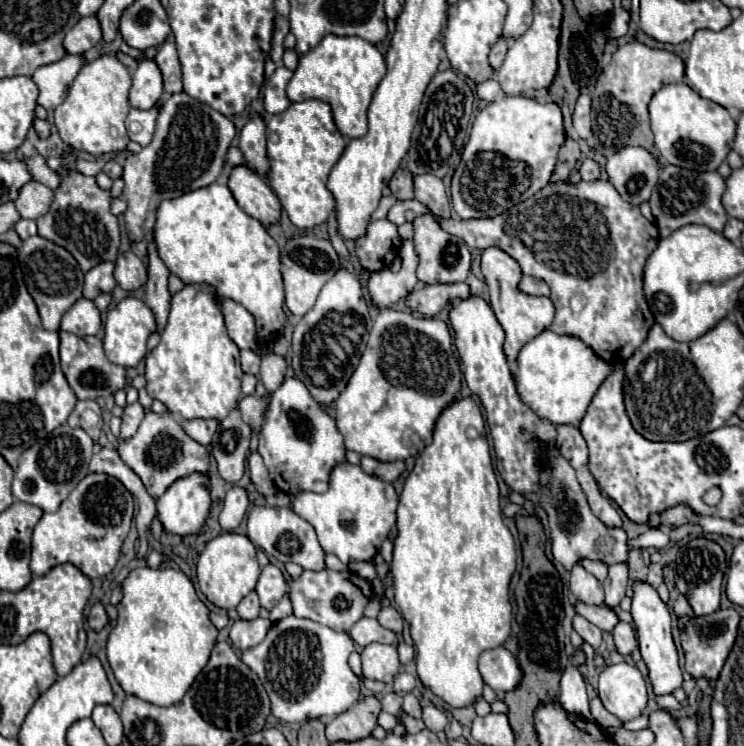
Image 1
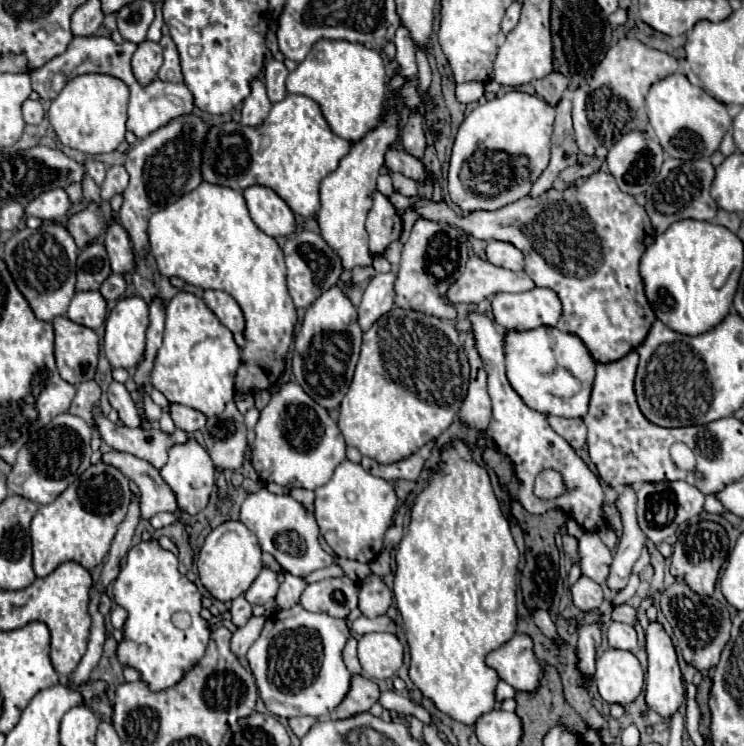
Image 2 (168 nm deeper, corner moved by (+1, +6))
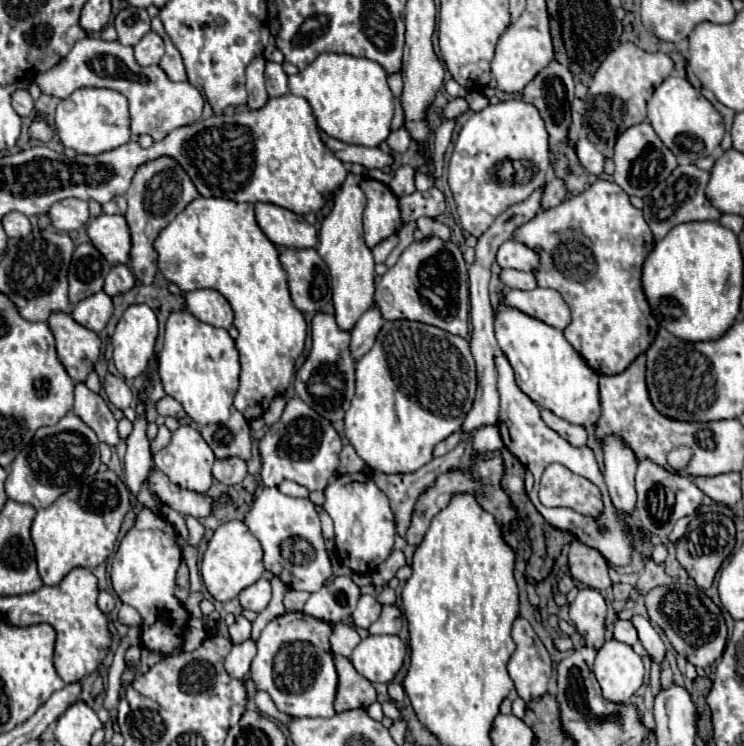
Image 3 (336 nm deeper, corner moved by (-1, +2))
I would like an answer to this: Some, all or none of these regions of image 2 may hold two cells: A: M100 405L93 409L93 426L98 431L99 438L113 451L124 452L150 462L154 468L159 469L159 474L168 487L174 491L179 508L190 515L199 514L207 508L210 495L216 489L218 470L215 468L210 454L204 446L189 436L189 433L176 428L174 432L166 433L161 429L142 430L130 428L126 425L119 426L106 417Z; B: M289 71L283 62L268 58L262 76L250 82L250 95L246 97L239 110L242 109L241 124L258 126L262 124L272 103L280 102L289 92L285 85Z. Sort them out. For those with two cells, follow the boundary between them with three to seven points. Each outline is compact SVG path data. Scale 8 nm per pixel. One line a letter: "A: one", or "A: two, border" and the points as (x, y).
A: two, border (188, 435), (184, 441), (176, 442), (168, 450), (166, 460), (159, 469)
B: two, border (262, 76), (266, 95), (272, 102)

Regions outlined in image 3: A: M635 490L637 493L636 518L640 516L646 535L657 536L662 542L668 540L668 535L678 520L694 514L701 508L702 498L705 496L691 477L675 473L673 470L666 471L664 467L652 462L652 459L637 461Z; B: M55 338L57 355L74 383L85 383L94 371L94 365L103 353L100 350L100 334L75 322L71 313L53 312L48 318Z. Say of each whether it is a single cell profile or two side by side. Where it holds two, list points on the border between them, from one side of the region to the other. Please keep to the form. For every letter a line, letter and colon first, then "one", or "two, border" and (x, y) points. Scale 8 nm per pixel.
A: one
B: one

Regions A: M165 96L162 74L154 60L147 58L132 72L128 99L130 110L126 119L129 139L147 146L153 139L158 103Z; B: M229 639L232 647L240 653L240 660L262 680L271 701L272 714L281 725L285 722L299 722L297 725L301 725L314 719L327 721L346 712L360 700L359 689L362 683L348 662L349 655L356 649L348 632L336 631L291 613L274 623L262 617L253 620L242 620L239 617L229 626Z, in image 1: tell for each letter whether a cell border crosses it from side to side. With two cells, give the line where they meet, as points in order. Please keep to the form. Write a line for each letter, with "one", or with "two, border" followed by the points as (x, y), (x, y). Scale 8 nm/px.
A: two, border (157, 106), (155, 105), (146, 110), (130, 107)
B: two, border (272, 623), (266, 632), (266, 636), (261, 641), (240, 653)

